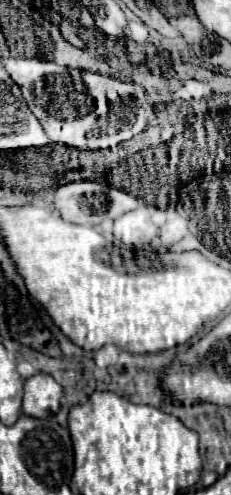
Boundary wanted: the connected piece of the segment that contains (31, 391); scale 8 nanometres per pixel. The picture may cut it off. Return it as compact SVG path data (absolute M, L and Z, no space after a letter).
M37 373L25 381L23 413L35 419L47 419L59 411L63 389L51 375Z

